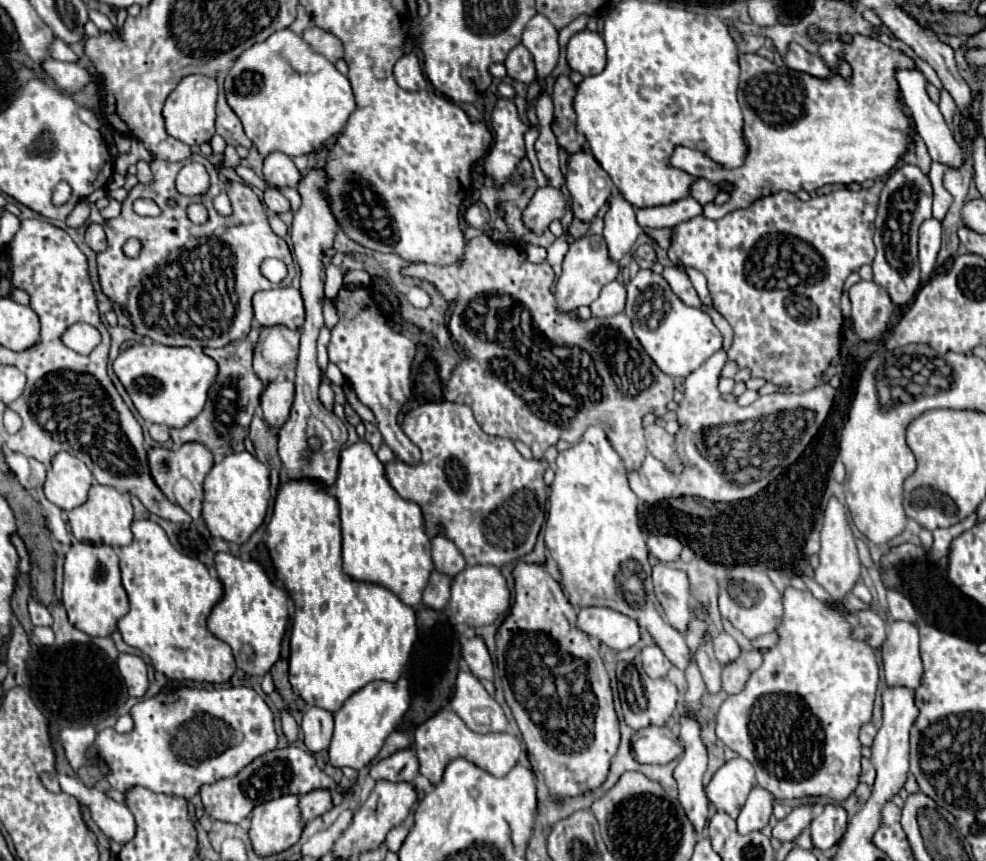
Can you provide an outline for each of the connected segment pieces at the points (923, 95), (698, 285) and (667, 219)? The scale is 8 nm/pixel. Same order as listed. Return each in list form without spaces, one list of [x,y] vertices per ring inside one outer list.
[[[899,67],[899,69],[895,71],[895,79],[897,79],[897,83],[899,83],[899,89],[901,89],[901,95],[903,95],[905,103],[907,103],[907,107],[909,107],[911,113],[913,113],[917,131],[919,131],[921,139],[925,141],[931,159],[933,159],[933,161],[941,161],[941,163],[945,163],[945,165],[949,165],[949,167],[959,167],[959,165],[963,163],[963,153],[961,153],[959,145],[955,143],[949,125],[943,121],[943,115],[941,115],[937,103],[933,103],[933,101],[929,99],[929,95],[927,95],[927,89],[925,89],[925,87],[927,87],[927,79],[925,79],[923,71],[921,71],[919,67],[911,67],[911,69]]]
[[[685,267],[685,273],[689,275],[689,279],[691,279],[691,283],[693,283],[693,287],[695,287],[699,299],[701,299],[705,305],[711,305],[711,297],[709,297],[709,291],[707,291],[707,281],[705,281],[705,277],[703,277],[697,269],[693,269],[693,267]]]
[[[685,197],[679,201],[673,201],[669,205],[657,205],[657,207],[637,207],[637,223],[641,227],[675,227],[683,221],[689,221],[691,217],[701,215],[703,207],[693,199]]]

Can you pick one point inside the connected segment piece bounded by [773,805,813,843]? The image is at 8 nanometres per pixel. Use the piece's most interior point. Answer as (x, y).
(787, 830)

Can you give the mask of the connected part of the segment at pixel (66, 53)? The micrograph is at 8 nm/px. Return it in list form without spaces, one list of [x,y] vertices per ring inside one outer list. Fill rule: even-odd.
[[[55,39],[51,45],[49,45],[49,55],[53,59],[59,59],[59,61],[77,61],[77,55],[61,41],[61,39]]]

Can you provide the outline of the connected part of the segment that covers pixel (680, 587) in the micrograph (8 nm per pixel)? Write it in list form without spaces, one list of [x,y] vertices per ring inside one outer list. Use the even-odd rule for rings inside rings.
[[[657,563],[653,567],[653,585],[667,623],[671,623],[677,631],[683,633],[691,619],[691,591],[687,573],[681,569],[673,569],[665,563]]]

